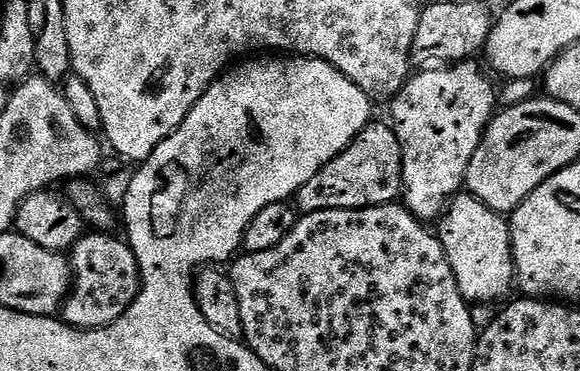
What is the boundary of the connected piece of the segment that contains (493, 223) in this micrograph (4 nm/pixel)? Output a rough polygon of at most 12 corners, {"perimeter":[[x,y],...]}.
{"perimeter":[[462,192],[439,219],[470,304],[515,286],[506,215]]}

